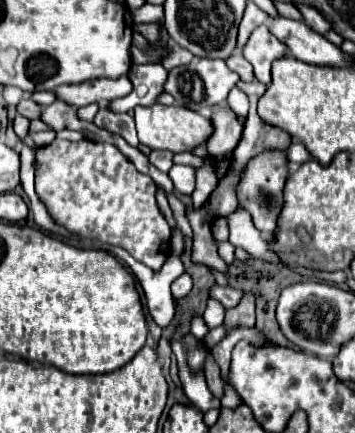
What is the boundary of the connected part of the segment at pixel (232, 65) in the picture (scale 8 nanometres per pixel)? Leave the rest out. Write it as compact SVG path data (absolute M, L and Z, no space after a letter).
M234 52L234 54L226 60L226 64L228 64L228 68L230 68L230 70L238 72L238 74L240 74L240 78L242 78L244 82L252 82L252 80L254 80L254 74L252 74L250 62L248 62L242 54Z

